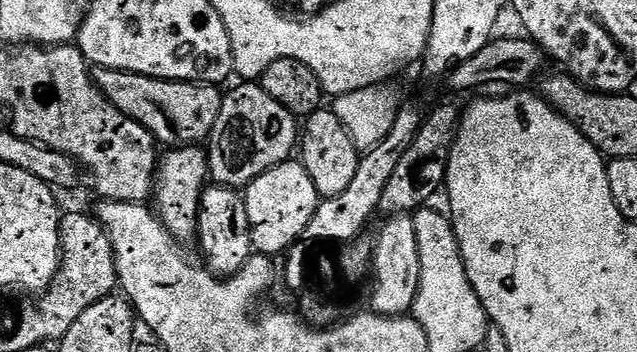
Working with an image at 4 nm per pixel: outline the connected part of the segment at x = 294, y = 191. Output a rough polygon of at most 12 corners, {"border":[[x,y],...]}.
{"border":[[300,161],[245,187],[254,250],[289,252],[320,202]]}

